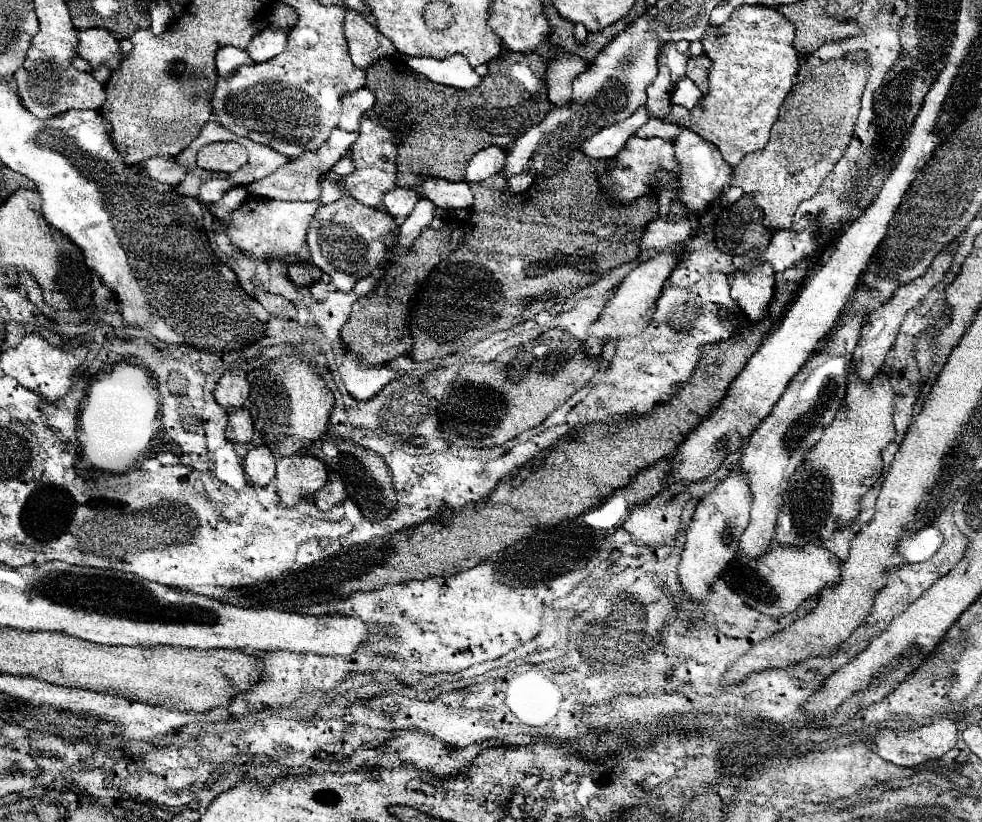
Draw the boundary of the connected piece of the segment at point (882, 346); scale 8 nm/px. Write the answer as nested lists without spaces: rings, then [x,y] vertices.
[[[951,243],[945,251],[941,251],[941,253],[935,257],[935,261],[931,263],[929,271],[925,271],[923,277],[915,279],[915,281],[913,281],[911,285],[907,285],[907,287],[899,287],[899,291],[895,291],[895,295],[893,295],[883,307],[879,307],[879,311],[875,311],[875,315],[871,315],[871,319],[867,319],[867,323],[865,323],[863,329],[861,329],[859,343],[857,343],[855,351],[853,351],[853,369],[855,369],[855,373],[859,375],[861,381],[867,383],[867,381],[871,381],[871,379],[881,371],[883,361],[885,361],[885,355],[887,355],[889,349],[893,347],[895,337],[897,337],[897,331],[899,331],[899,327],[901,327],[907,311],[913,309],[913,307],[917,307],[919,301],[943,279],[943,275],[947,273],[947,269],[949,269],[949,265],[951,265],[951,261],[953,261],[953,251],[955,251],[955,249],[957,249],[957,245]]]

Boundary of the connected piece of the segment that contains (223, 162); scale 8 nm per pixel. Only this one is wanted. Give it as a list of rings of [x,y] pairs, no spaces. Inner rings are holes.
[[[211,143],[197,151],[197,165],[209,171],[233,173],[247,163],[247,149],[241,143]]]

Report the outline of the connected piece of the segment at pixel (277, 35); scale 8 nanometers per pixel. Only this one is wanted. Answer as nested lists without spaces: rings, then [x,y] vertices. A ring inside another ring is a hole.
[[[265,27],[261,33],[255,35],[255,39],[247,47],[251,59],[255,63],[261,63],[261,61],[267,61],[267,59],[283,53],[283,49],[287,47],[287,33],[289,33],[289,29]]]

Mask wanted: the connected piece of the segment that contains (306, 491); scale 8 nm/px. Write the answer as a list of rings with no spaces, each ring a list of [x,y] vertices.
[[[299,455],[299,459],[285,457],[277,463],[277,495],[287,507],[297,507],[299,501],[309,499],[323,483],[327,483],[327,467],[311,455]]]

